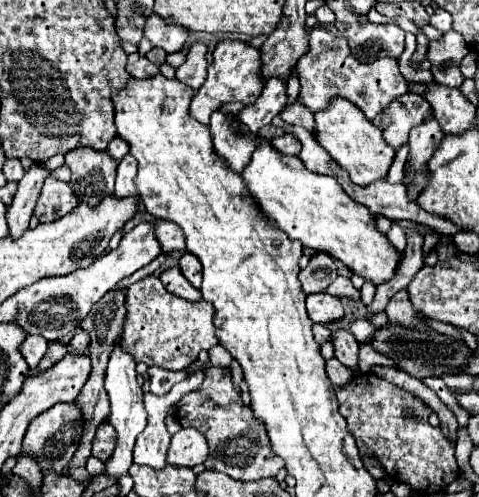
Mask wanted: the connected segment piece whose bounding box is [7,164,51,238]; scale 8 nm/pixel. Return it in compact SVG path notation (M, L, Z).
M33 164L25 176L19 182L19 190L9 206L7 212L7 224L9 224L9 236L17 238L21 236L27 228L29 228L29 220L33 216L37 198L41 194L43 182L51 172L47 168L43 168L43 164Z

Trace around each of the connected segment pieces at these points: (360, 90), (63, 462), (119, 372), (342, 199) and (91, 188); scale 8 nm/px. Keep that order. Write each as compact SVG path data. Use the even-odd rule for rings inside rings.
M315 26L311 34L311 50L297 62L297 78L301 84L299 100L309 112L325 110L331 98L341 96L355 104L367 120L373 120L391 100L407 92L407 82L401 76L395 58L379 58L373 64L363 64L349 54L345 36L335 36L319 26Z
M75 402L55 404L31 420L27 434L23 438L23 454L33 454L37 458L41 470L53 468L61 474L69 466L69 462L71 462L71 458L79 446L79 440L83 434L83 424L85 424L85 418L83 418L83 414Z
M115 342L115 348L111 350L111 358L109 358L109 366L107 366L107 376L105 376L105 388L109 392L109 400L111 400L111 414L109 414L109 422L113 424L113 428L119 434L117 440L117 448L113 452L113 456L109 458L109 462L105 462L107 474L113 474L115 478L127 474L129 466L133 464L133 446L135 446L135 438L143 432L143 428L147 426L147 412L143 408L143 390L137 384L137 370L135 370L135 360L129 352L125 352L121 348L121 342Z
M259 138L259 150L253 154L243 172L249 194L257 198L261 210L281 228L291 240L299 240L305 248L327 252L343 262L353 274L373 282L375 286L389 282L403 258L389 238L377 230L375 216L365 206L353 202L333 176L309 172L301 158L285 156L271 148L269 140Z
M77 148L65 154L65 164L71 168L71 188L81 202L95 206L113 194L117 160L107 152Z

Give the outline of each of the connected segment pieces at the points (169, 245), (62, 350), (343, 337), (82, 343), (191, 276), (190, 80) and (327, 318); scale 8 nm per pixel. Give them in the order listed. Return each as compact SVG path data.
M155 220L155 222L157 222L157 240L161 242L163 252L173 252L173 250L185 252L183 230L173 222L165 222L165 220Z
M49 342L47 354L41 358L37 370L47 370L47 368L51 368L51 366L57 364L65 354L67 354L67 348L65 348L63 344L59 344L59 342Z
M337 330L337 332L333 332L333 344L335 344L337 360L343 366L347 366L353 372L353 376L357 376L359 374L359 368L357 368L359 342L355 340L355 336L351 332L347 332L347 330Z
M79 330L73 340L69 342L69 346L75 350L75 352L83 352L87 346L89 346L89 334L85 334L85 330Z
M185 252L179 260L179 268L183 272L183 276L195 286L201 288L201 262L197 262L197 258L193 258L193 254Z
M203 42L191 44L187 60L176 69L175 78L193 90L199 90L207 78L207 46Z
M319 292L307 296L307 314L315 324L331 324L343 318L343 306L337 296Z

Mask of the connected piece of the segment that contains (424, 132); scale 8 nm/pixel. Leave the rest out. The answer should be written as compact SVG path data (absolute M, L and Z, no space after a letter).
M427 118L421 126L415 126L409 132L411 152L407 160L407 176L413 180L413 184L407 188L407 194L413 200L417 200L421 186L425 186L429 178L429 172L425 170L425 162L427 158L433 156L433 152L441 144L441 138L443 138L443 130L435 118Z

